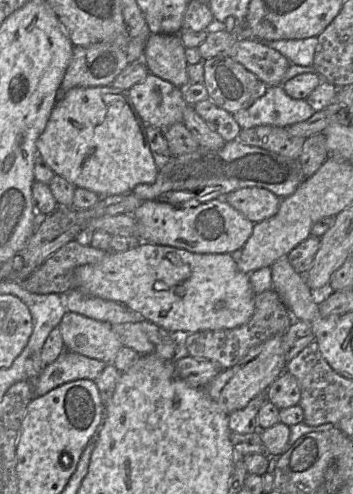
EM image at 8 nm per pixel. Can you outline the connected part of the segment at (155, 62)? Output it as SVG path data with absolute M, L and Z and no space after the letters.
M151 34L144 48L142 62L150 74L184 88L190 83L185 49L178 34Z

